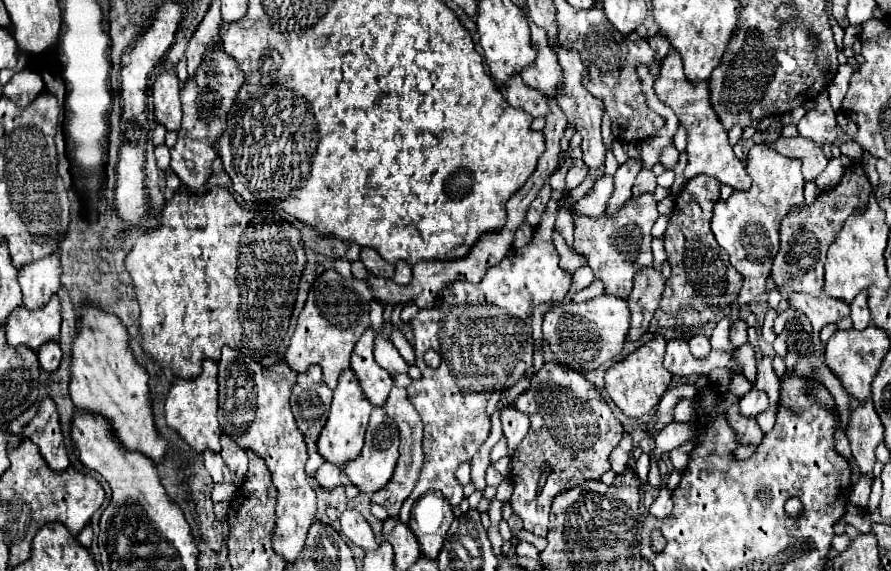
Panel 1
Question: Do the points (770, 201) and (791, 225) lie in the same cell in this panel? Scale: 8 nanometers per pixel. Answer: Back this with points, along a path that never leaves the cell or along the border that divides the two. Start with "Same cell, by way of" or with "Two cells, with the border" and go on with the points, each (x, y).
Two cells, with the border (770, 278), (773, 260), (779, 251), (779, 230), (782, 219), (792, 209), (804, 206)

